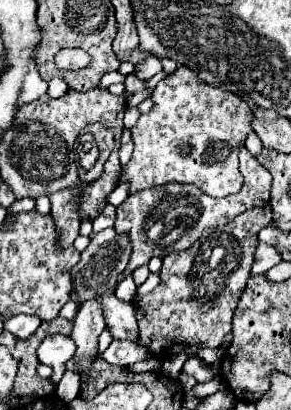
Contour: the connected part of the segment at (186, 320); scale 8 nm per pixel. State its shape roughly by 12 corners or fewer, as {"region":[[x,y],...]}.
{"region":[[270,205],[164,257],[136,303],[140,345],[218,348]]}

